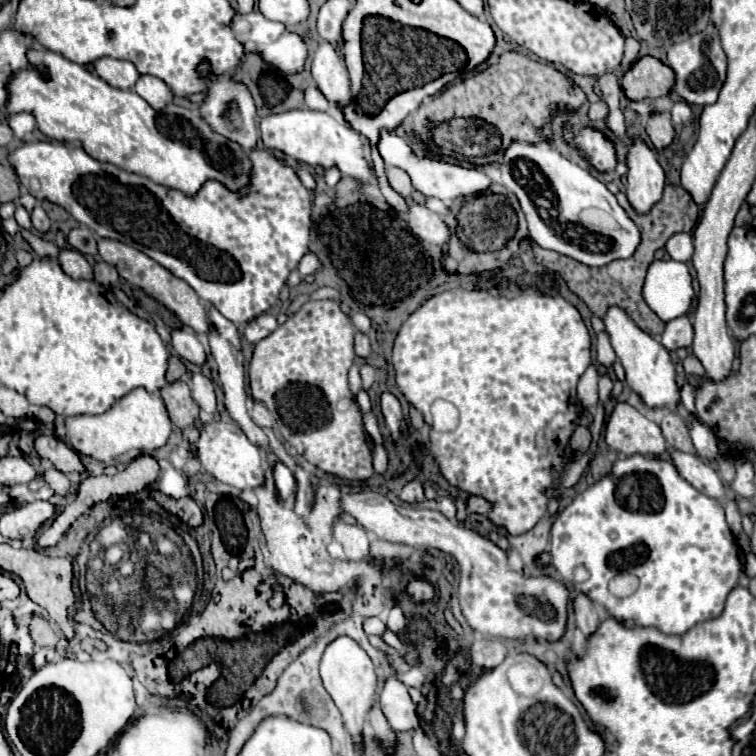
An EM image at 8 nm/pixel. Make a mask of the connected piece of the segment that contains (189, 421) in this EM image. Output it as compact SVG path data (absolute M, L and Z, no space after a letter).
M177 380L177 382L167 384L165 388L161 388L161 398L167 406L171 422L179 430L185 430L185 428L193 426L193 422L199 416L199 406L191 398L189 386L183 380Z

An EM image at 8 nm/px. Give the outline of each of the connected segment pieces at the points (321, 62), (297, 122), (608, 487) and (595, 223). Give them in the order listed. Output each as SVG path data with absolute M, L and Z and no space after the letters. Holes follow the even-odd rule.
M319 38L317 50L313 52L311 74L319 90L333 106L341 108L341 104L349 104L349 74L337 44Z
M293 110L277 116L265 116L259 120L259 128L261 128L261 140L267 148L279 150L295 162L321 166L325 170L337 168L341 176L351 176L359 180L363 186L375 184L375 170L369 166L365 158L365 140L361 138L361 134L353 132L349 126L335 120L327 112Z
M643 454L617 460L607 476L587 486L555 518L551 526L549 554L563 580L583 592L591 602L603 606L607 616L615 618L621 626L657 628L663 634L685 634L695 624L717 618L743 572L741 550L725 522L723 504L717 504L717 500L695 490L669 460ZM584 566L591 572L591 578L575 581L575 570ZM621 572L629 572L639 578L637 592L627 598L617 598L607 590L609 580Z
M513 142L499 162L499 170L503 176L503 184L507 190L513 190L517 196L527 224L531 238L545 250L555 250L559 254L571 256L573 260L587 264L587 266L605 266L619 258L631 258L641 244L641 230L637 224L627 216L627 212L619 206L615 194L607 190L603 182L599 182L595 176L591 176L581 166L567 160L561 152L553 150L547 144L525 144L525 142Z

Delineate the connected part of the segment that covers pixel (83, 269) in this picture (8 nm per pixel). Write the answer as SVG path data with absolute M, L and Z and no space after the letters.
M61 250L59 254L59 264L61 268L73 276L73 278L83 278L83 280L93 280L93 268L91 264L83 258L81 252L77 250Z

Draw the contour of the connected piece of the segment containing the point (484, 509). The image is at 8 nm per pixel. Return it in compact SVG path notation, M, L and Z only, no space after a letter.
M471 496L469 502L467 502L467 506L469 506L471 512L477 512L477 514L489 514L491 508L493 508L493 504L487 502L487 500L481 498L481 496Z

